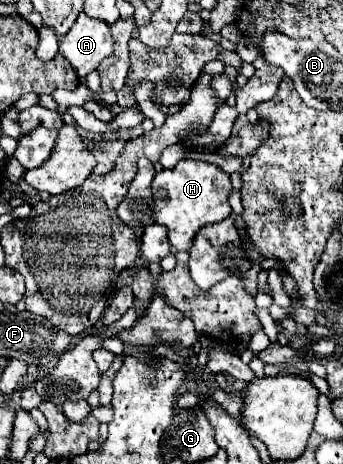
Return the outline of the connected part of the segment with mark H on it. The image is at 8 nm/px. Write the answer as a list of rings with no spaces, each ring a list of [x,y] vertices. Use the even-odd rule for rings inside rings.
[[[182,160],[172,170],[162,170],[152,182],[154,196],[154,220],[168,228],[168,242],[174,250],[190,250],[192,238],[204,224],[222,222],[232,214],[228,196],[232,192],[230,174],[218,166],[196,160]]]

